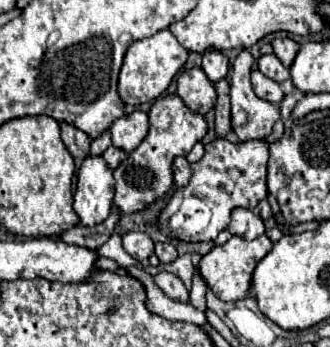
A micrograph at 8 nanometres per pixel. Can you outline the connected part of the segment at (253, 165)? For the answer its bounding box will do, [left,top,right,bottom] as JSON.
[159,138,269,242]

